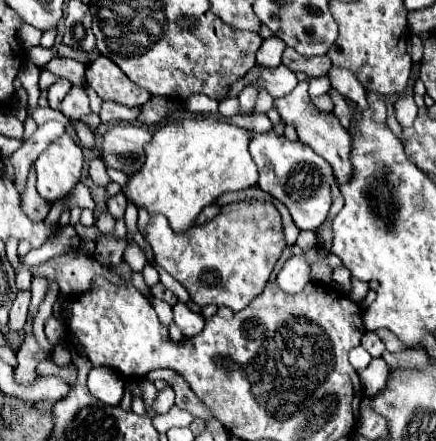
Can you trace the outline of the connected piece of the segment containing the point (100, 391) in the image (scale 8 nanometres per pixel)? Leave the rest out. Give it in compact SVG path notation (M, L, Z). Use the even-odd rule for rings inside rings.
M93 367L89 371L89 391L107 405L119 405L123 399L123 377L111 367Z

